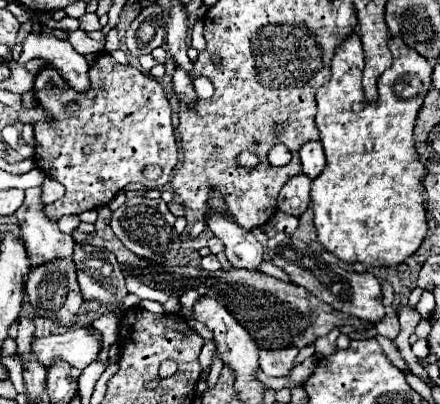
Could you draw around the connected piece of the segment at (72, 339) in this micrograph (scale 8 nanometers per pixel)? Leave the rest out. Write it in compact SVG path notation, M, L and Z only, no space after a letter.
M73 327L61 335L49 335L33 341L37 359L49 367L53 357L65 357L71 367L85 369L93 363L103 347L101 331L93 327Z

